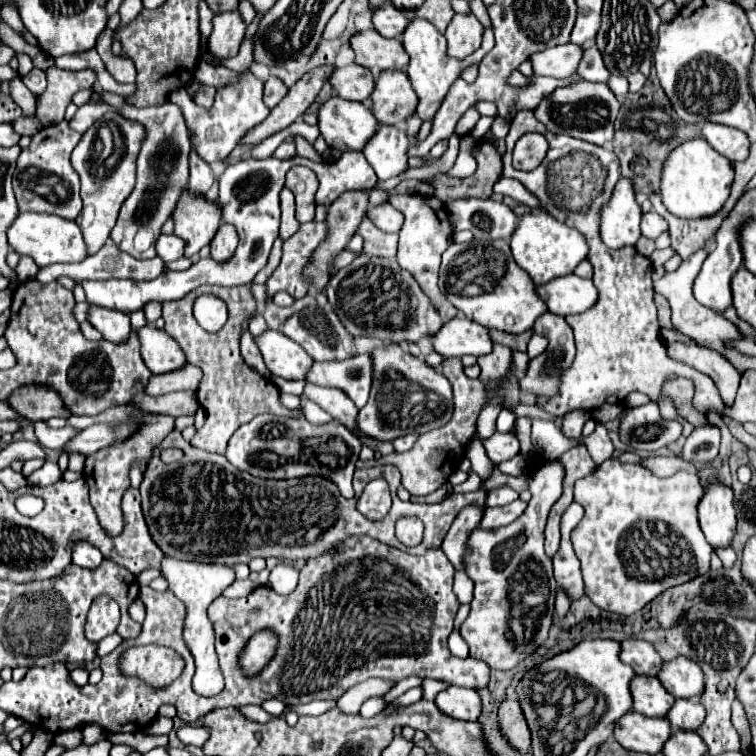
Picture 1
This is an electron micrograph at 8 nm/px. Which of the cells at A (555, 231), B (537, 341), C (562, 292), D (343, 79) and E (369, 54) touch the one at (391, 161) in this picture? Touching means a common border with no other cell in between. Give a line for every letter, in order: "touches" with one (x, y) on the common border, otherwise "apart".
A: apart
B: apart
C: apart
D: apart
E: apart

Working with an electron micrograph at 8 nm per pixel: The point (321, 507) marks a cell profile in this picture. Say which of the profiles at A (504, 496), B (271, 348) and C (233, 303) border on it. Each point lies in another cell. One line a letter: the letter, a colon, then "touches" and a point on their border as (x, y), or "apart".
A: touches (486, 500)
B: apart
C: touches (206, 450)

